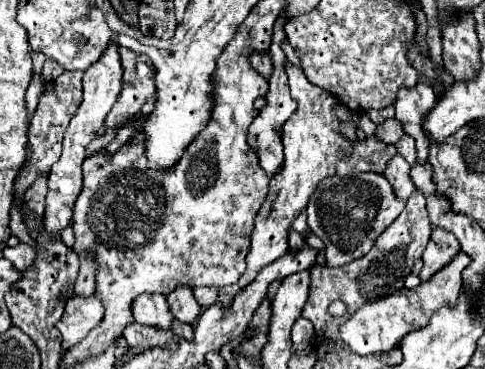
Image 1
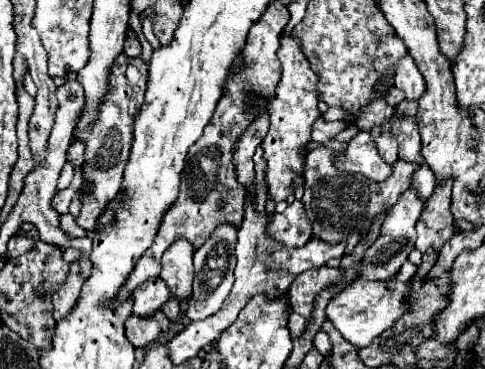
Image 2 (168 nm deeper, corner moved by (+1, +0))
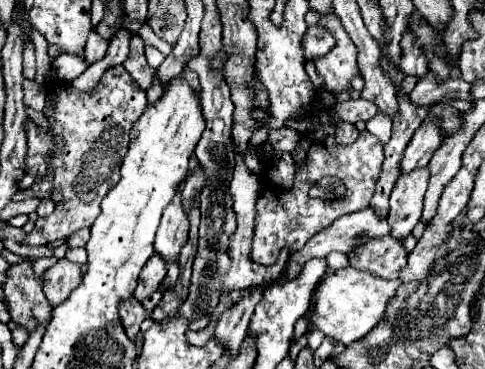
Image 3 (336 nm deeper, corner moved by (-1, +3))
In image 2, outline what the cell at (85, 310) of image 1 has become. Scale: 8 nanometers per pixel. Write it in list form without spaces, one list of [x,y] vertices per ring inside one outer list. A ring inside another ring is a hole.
[[[76,263],[70,265],[70,275],[66,279],[66,283],[54,293],[52,303],[54,303],[54,319],[60,321],[62,317],[66,317],[70,313],[70,309],[78,303],[84,279],[78,275],[80,267]]]

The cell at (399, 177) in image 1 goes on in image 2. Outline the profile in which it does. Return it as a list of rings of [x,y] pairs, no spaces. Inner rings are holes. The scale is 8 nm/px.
[[[382,133],[378,137],[378,141],[376,141],[376,147],[378,147],[380,157],[388,165],[394,165],[394,161],[398,161],[398,143],[394,141],[394,135],[392,133]]]

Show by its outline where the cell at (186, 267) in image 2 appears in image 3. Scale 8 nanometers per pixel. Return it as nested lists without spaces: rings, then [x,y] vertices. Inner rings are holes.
[[[176,194],[172,202],[164,208],[160,228],[156,232],[154,240],[154,250],[166,260],[166,262],[176,262],[180,248],[188,240],[188,218],[182,208],[182,198]]]

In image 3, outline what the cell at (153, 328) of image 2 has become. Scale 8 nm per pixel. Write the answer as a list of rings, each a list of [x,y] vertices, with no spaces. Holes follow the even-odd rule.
[[[158,288],[150,298],[142,300],[142,302],[138,302],[136,298],[128,298],[120,304],[120,318],[122,318],[122,326],[128,334],[128,338],[132,338],[132,340],[136,338],[136,334],[140,330],[140,324],[146,318],[150,318],[154,306],[162,300],[162,294],[164,294],[164,290]]]

